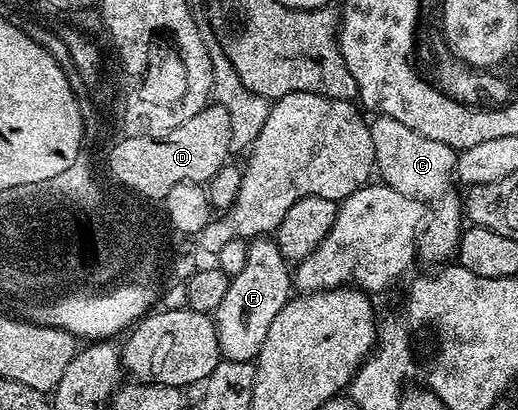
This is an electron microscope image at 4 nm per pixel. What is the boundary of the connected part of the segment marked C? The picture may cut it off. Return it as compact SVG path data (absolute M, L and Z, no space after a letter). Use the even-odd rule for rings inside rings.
M376 116L371 119L370 125L376 170L384 177L381 178L383 185L394 188L421 204L426 204L431 217L432 214L436 217L436 222L429 221L420 231L419 261L447 263L460 246L462 233L462 198L452 191L457 151L446 144L438 144L438 140L430 140L430 136L422 136L422 132L414 132L414 128L406 128L406 124L398 124L398 120L393 118Z

